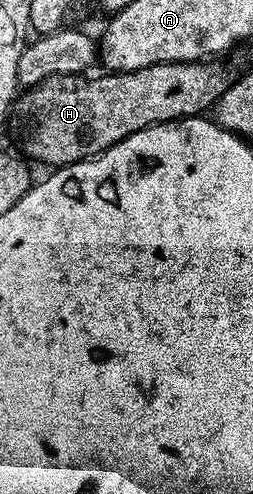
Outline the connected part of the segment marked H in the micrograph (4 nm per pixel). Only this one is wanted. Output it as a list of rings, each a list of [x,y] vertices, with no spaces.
[[[202,60],[199,62],[156,62],[154,66],[147,68],[139,68],[138,70],[122,70],[120,72],[102,73],[102,78],[89,78],[93,76],[82,76],[80,74],[53,74],[49,78],[44,78],[42,82],[36,86],[30,86],[20,95],[19,110],[21,106],[21,114],[25,118],[33,118],[29,122],[29,139],[25,142],[24,153],[28,155],[34,163],[46,162],[49,168],[60,168],[70,166],[73,162],[82,162],[84,158],[93,158],[96,154],[101,154],[107,148],[111,148],[115,144],[119,144],[127,136],[131,136],[135,132],[139,132],[148,126],[155,126],[159,122],[175,122],[179,118],[191,118],[201,116],[206,113],[205,109],[216,107],[217,101],[223,96],[223,92],[227,92],[227,88],[235,80],[235,73],[229,66],[220,66],[217,60]]]

